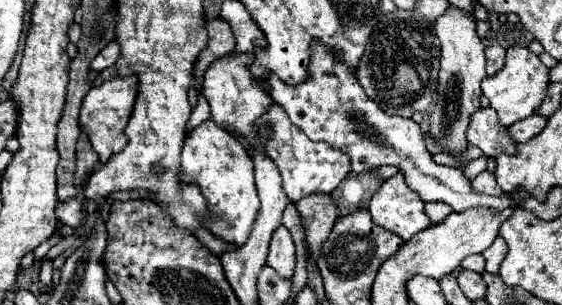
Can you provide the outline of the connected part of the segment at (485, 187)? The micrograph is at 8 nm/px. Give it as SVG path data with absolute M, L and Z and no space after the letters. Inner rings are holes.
M489 171L479 173L479 175L471 181L471 185L473 185L473 189L475 189L477 193L483 193L483 195L493 195L493 197L503 195L501 187L499 187L497 181L495 181L495 175L489 173Z

